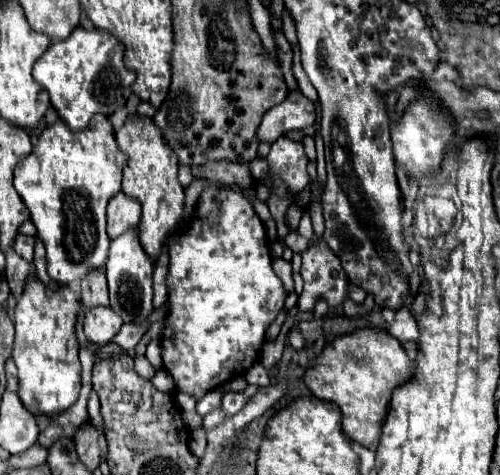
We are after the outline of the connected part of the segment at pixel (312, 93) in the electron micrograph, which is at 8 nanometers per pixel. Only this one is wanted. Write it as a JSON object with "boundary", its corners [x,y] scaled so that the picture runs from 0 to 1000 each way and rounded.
{"boundary":[[[594,93],[586,99],[586,158],[594,168],[600,192],[630,221],[634,221],[632,213],[636,208],[636,198],[606,147],[600,116],[600,101]]]}

